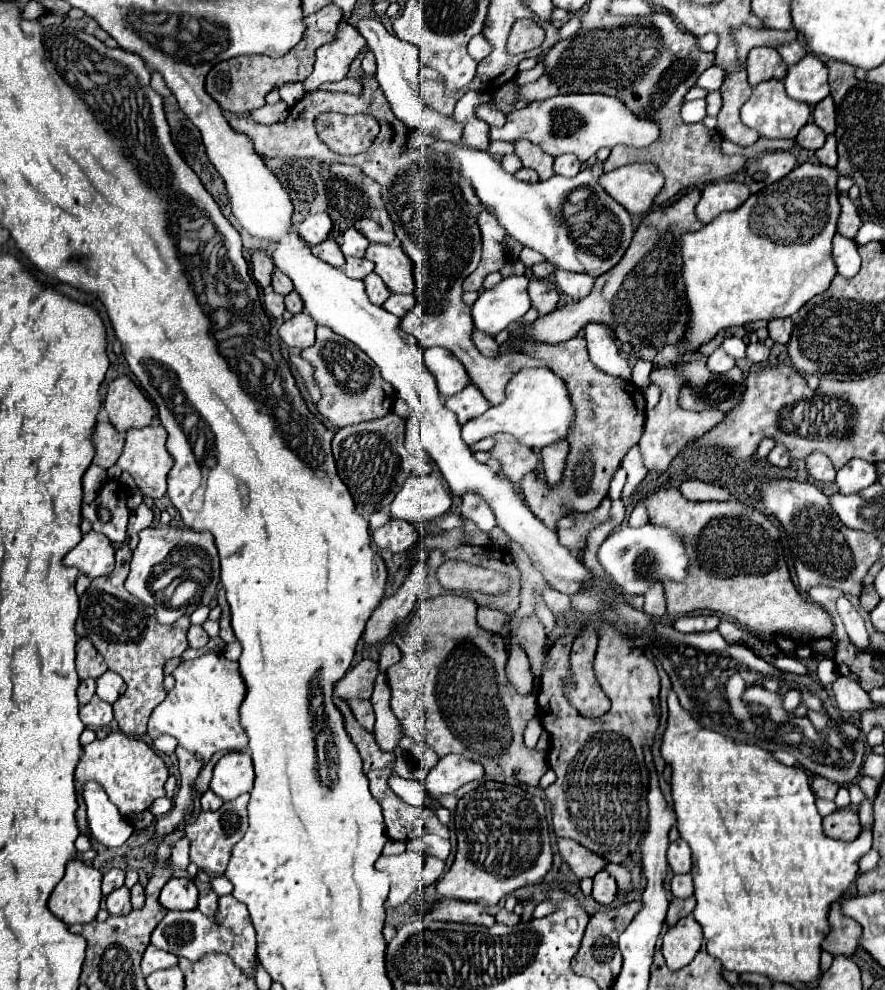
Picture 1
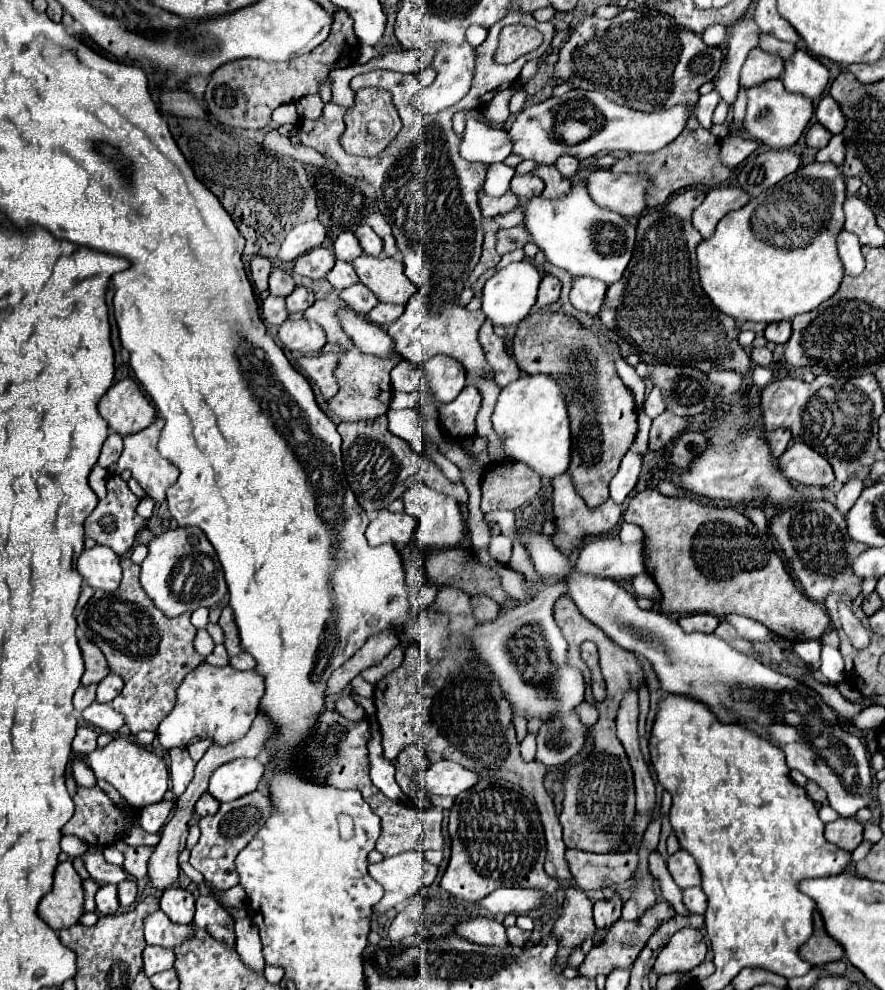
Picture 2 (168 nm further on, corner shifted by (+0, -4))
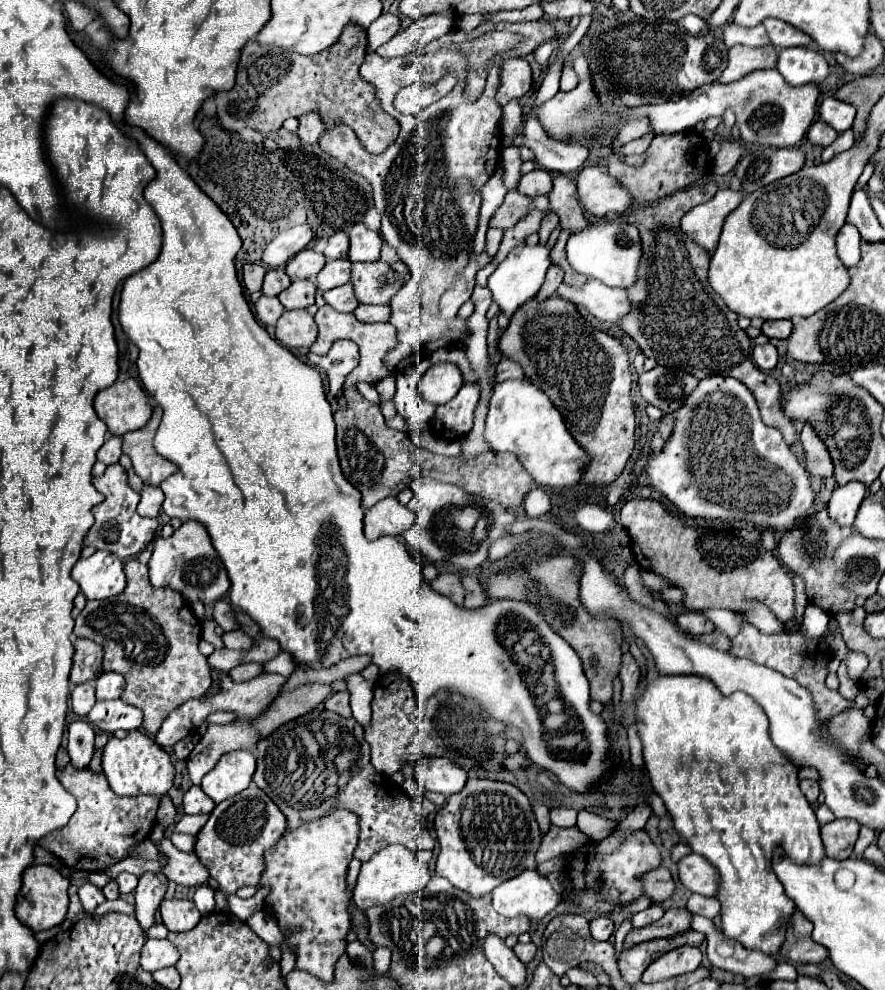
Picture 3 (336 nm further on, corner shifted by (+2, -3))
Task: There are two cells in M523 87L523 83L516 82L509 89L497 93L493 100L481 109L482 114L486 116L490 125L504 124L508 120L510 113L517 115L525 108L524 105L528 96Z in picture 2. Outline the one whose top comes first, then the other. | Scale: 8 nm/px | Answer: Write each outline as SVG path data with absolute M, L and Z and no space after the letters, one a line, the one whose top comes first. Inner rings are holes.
M516 82L514 86L509 87L500 91L495 95L493 100L489 104L482 108L482 114L486 116L487 120L490 122L490 125L497 125L499 123L505 123L508 120L510 115L510 99L511 96L515 94L516 89L522 88L524 84L521 82Z
M522 88L516 89L515 94L510 99L510 113L513 113L513 115L519 114L525 108L527 98L528 96Z

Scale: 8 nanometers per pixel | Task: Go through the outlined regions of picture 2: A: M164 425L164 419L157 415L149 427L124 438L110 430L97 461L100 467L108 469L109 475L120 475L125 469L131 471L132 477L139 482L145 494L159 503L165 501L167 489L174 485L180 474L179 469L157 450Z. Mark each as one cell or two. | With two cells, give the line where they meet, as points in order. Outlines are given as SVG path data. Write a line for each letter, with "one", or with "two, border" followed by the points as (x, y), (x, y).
A: two, border (123, 438), (123, 447), (118, 458), (107, 468)

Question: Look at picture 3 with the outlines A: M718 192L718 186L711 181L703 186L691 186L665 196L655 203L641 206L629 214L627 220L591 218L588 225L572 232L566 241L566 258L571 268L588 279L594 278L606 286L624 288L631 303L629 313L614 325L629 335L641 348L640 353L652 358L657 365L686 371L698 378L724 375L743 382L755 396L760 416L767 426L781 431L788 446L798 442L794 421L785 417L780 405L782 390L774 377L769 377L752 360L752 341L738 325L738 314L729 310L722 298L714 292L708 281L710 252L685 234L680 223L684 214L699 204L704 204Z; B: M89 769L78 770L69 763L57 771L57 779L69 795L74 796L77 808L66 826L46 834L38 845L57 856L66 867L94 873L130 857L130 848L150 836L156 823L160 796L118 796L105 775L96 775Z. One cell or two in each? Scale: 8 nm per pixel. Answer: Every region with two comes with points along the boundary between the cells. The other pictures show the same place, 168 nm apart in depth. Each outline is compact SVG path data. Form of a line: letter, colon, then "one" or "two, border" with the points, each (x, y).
A: two, border (627, 219), (638, 230), (642, 254), (634, 282), (625, 288)
B: one

